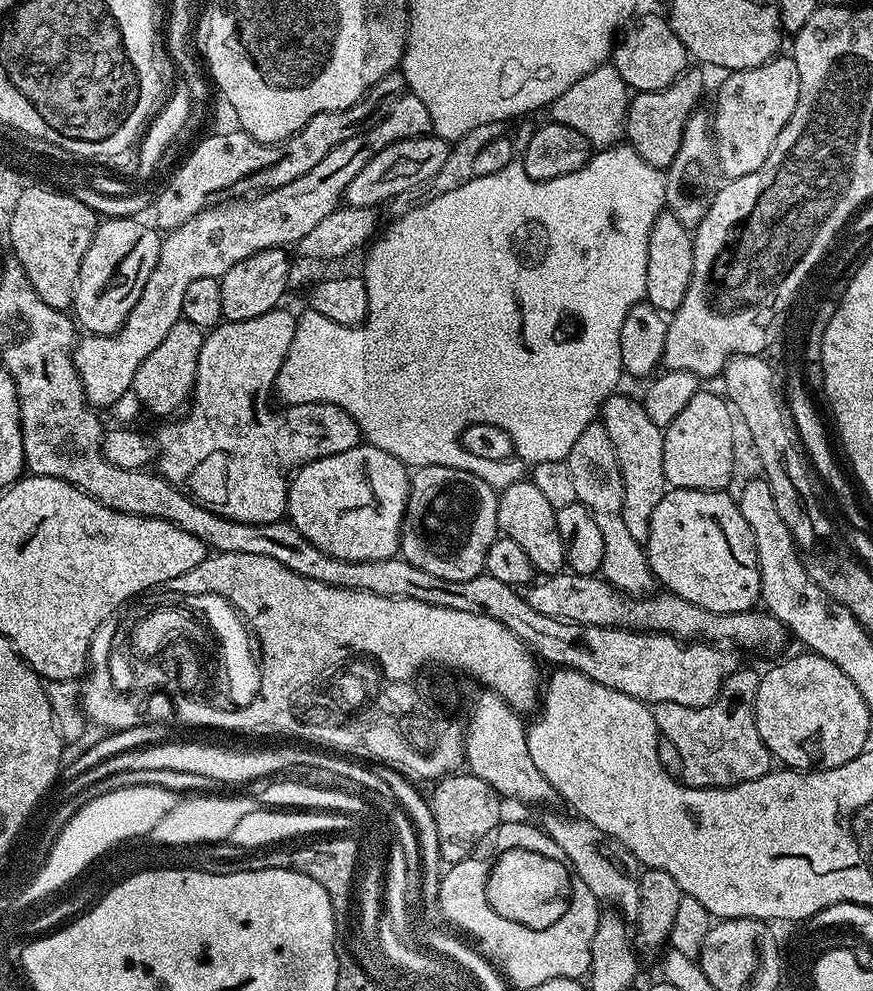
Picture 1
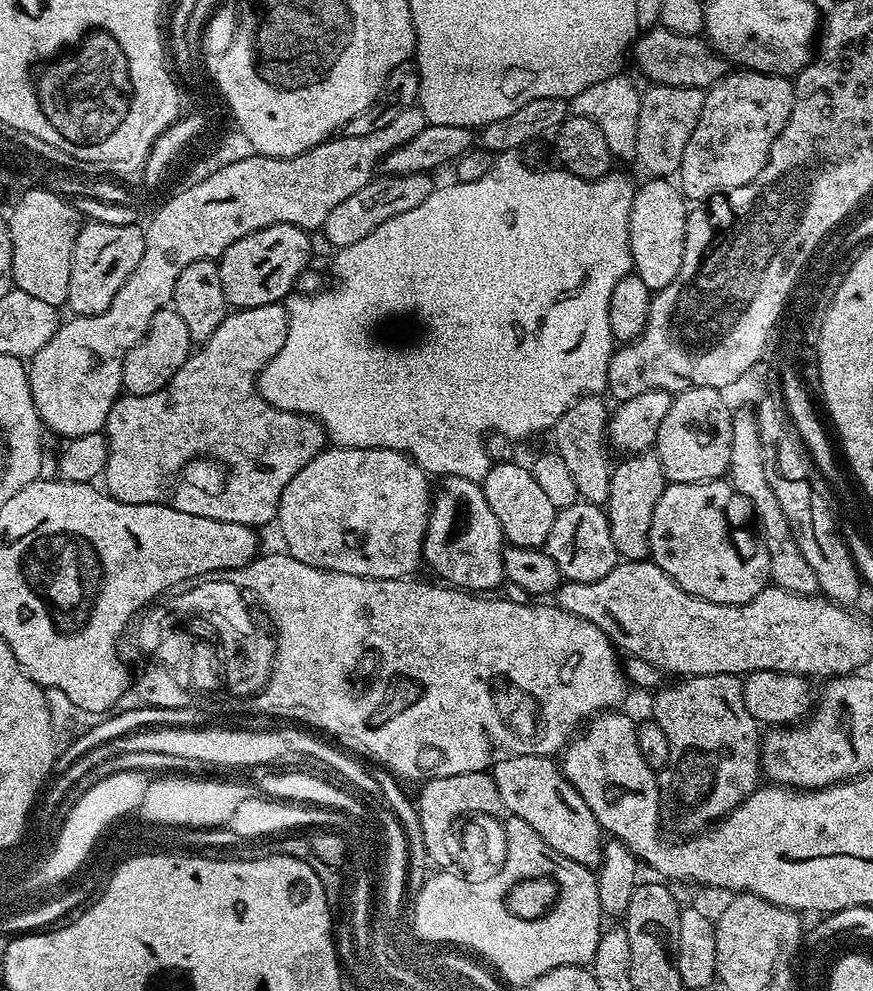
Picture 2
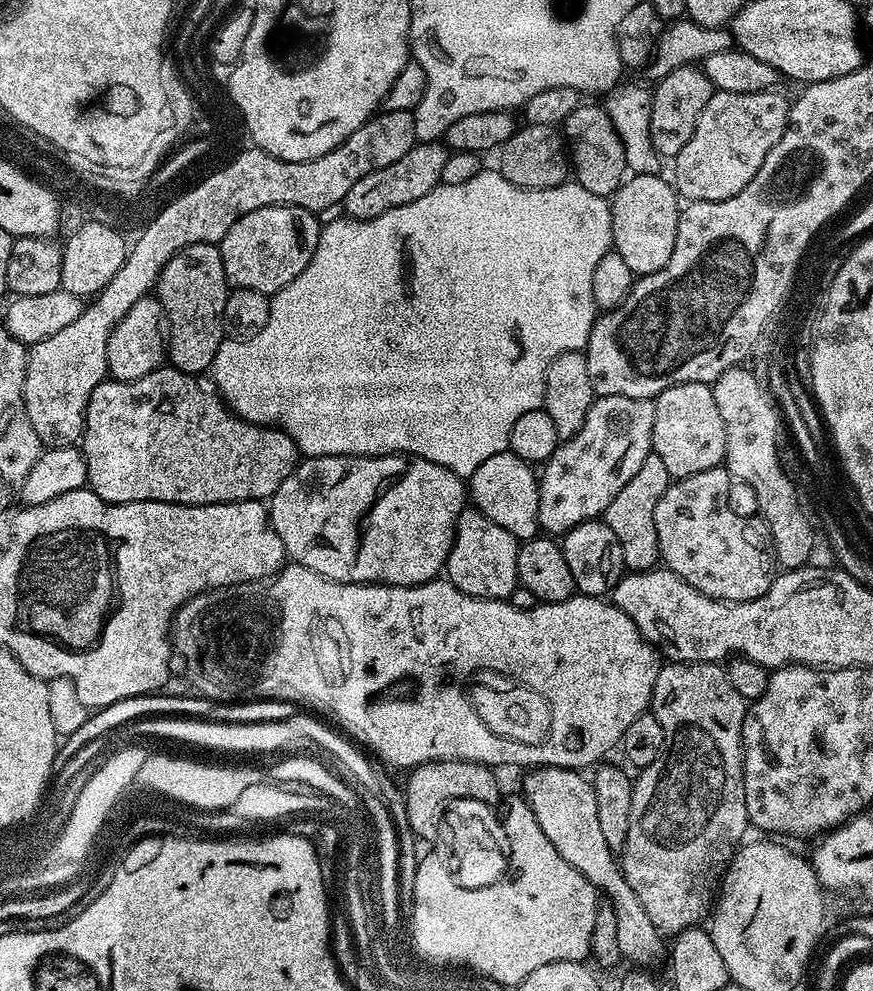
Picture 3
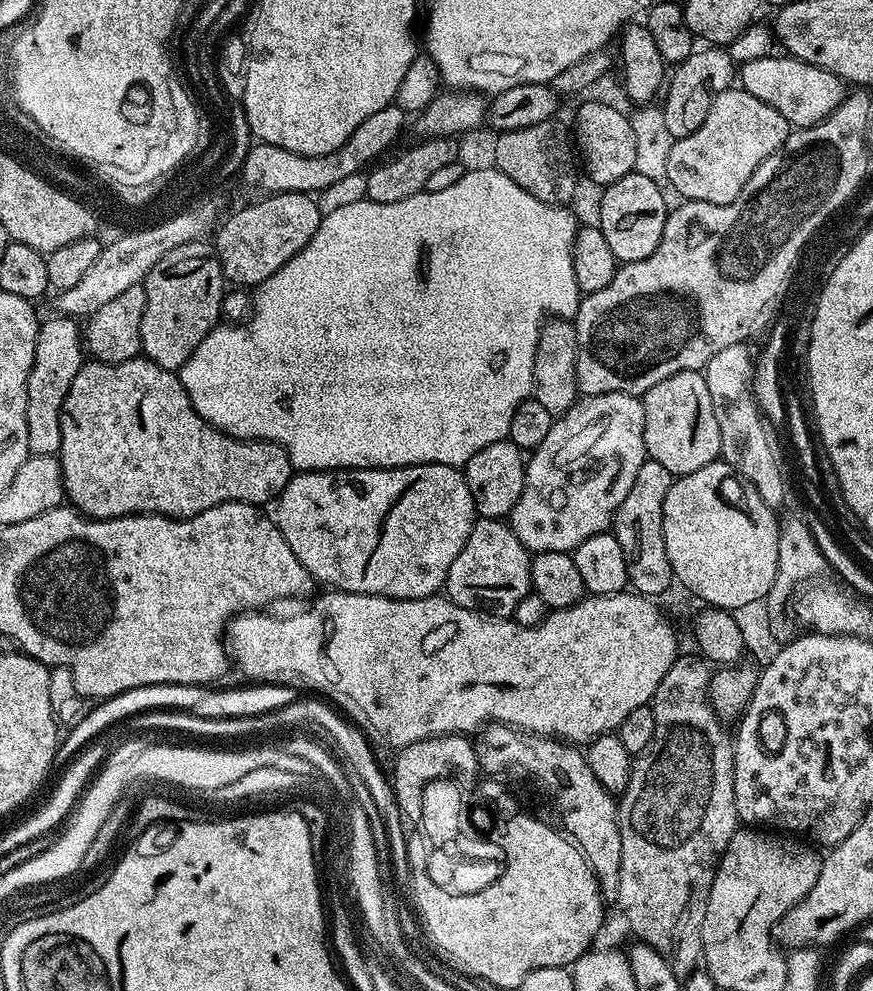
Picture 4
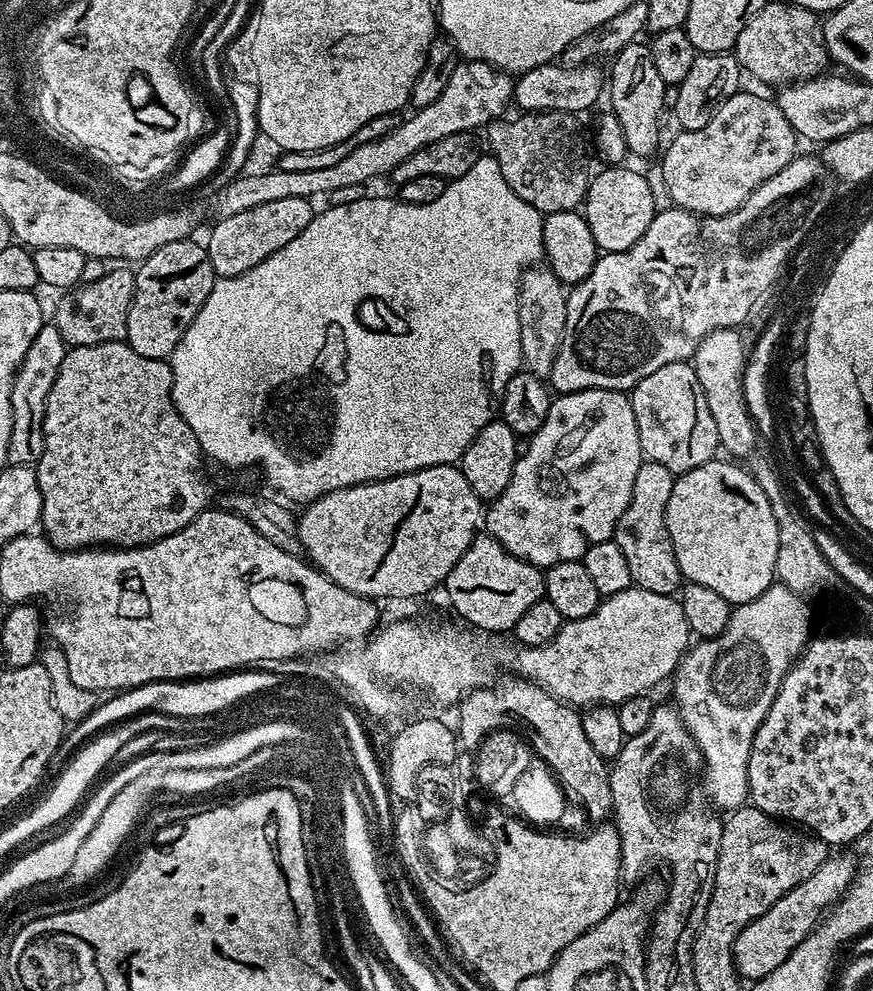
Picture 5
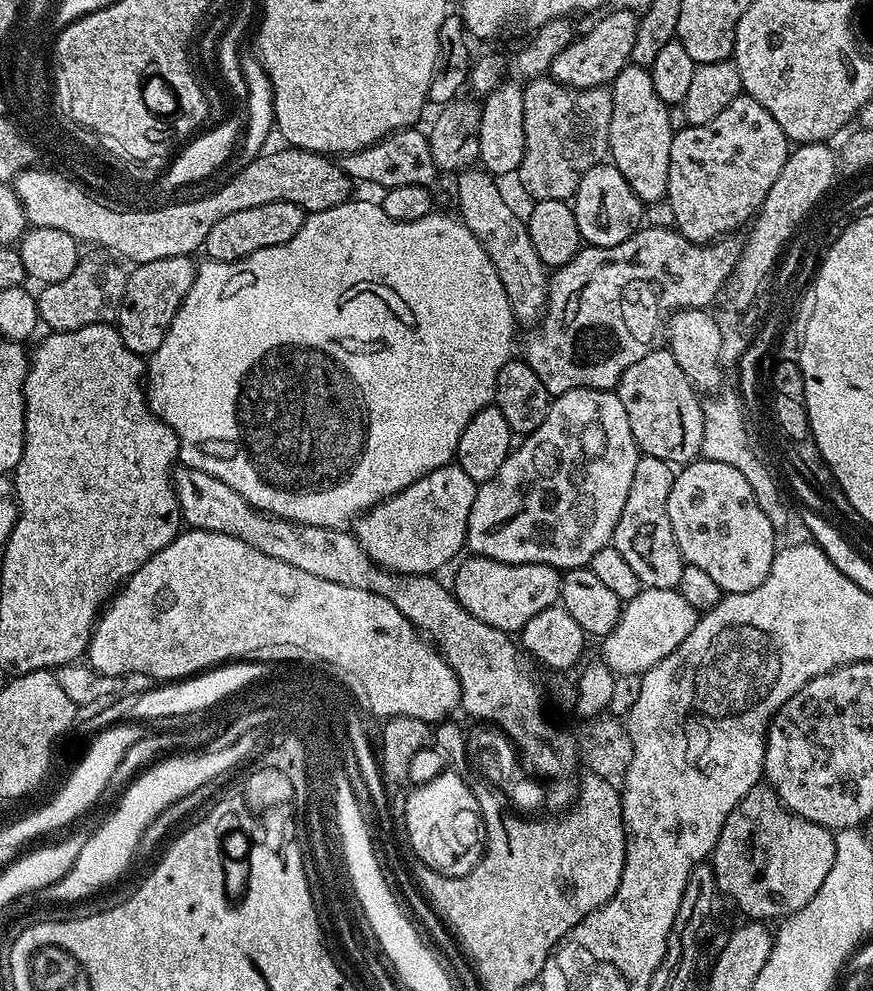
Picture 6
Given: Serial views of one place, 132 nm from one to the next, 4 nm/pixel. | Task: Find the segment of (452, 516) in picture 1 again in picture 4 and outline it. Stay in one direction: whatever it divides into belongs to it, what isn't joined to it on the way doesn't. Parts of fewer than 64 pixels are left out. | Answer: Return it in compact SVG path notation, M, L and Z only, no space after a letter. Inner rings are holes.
M477 519L470 530L470 538L466 538L466 546L462 546L462 554L454 558L454 566L450 566L450 574L446 578L444 588L448 599L466 610L483 612L490 616L511 617L514 606L526 598L532 587L532 556L528 549L518 542L511 527L504 520Z

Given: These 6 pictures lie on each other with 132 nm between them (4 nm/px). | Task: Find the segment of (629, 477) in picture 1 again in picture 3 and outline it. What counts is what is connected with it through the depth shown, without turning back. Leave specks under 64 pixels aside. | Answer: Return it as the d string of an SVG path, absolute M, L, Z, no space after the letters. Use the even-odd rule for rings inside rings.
M655 454L648 456L646 462L642 462L642 467L634 473L634 478L630 478L630 482L618 490L614 502L610 502L603 514L604 523L614 530L614 538L618 538L618 546L622 546L624 567L628 572L647 572L661 563L658 530L654 530L654 510L658 510L658 502L662 502L662 494L666 494L673 480L662 458Z

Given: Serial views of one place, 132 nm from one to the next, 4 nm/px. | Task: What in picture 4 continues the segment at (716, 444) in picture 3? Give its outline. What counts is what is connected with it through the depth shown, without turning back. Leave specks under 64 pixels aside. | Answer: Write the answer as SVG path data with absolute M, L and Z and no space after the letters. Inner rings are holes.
M703 371L679 372L670 374L670 378L662 378L658 386L650 386L642 394L644 402L644 450L647 459L658 462L658 466L666 466L673 477L685 476L694 470L702 470L702 466L717 463L720 456L720 435L718 434L718 418L714 418L714 406L710 402L710 390L706 390L706 378Z

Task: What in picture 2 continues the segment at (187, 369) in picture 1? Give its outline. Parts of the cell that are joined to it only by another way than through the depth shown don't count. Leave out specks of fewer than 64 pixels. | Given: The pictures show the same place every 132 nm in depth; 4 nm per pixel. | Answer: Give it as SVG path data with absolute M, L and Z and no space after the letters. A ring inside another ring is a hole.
M171 306L158 310L144 337L130 349L122 362L123 391L130 396L141 396L162 390L162 386L166 386L166 382L178 374L193 351L194 342L190 338L190 330L186 330L186 322L182 322L182 314L178 314Z

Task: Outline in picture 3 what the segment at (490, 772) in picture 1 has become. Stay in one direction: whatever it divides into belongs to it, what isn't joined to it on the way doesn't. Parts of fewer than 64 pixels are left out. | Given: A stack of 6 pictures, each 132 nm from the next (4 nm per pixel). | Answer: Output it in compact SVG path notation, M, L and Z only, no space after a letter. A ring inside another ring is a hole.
M536 766L524 776L522 795L534 810L534 818L538 818L538 826L542 826L542 834L550 838L554 850L574 866L585 878L596 887L597 893L606 895L607 903L614 906L614 914L618 921L618 948L621 957L627 960L641 960L641 965L648 966L651 960L665 959L666 940L656 929L654 922L646 914L642 902L638 902L638 894L630 890L630 882L626 882L617 857L606 846L606 838L602 838L602 829L598 823L598 802L594 798L592 781L587 775L571 768L550 768Z

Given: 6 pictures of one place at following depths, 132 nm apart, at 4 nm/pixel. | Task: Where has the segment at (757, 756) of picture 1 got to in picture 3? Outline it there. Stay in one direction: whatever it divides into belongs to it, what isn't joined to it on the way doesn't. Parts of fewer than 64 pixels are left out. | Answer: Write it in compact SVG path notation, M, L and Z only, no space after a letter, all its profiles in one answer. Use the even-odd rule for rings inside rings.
M665 663L660 669L658 678L654 682L652 691L652 703L650 710L662 722L662 734L666 734L664 752L658 758L658 762L650 762L650 766L639 769L632 786L632 805L630 806L630 831L626 834L626 846L619 853L618 863L626 882L630 882L630 890L638 894L638 902L646 909L650 922L665 937L675 937L677 932L687 928L697 927L700 920L709 915L714 908L714 897L718 892L718 885L724 875L724 870L736 855L737 848L741 847L745 839L744 831L749 831L748 811L746 810L746 790L744 789L744 739L742 738L742 726L746 702L734 686L730 686L727 667L715 664L673 664Z

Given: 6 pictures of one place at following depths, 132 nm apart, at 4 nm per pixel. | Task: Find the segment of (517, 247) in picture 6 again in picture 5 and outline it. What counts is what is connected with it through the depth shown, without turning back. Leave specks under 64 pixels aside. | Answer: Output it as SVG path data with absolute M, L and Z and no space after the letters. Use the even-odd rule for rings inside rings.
M528 266L520 273L518 294L518 322L522 338L523 367L535 376L548 378L552 375L554 358L566 330L568 292L565 284L547 266Z

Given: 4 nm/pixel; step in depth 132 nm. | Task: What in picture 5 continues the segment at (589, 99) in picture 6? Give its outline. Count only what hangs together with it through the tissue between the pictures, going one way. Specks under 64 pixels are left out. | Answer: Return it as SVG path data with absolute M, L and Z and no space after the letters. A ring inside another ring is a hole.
M529 112L527 114L517 115L517 117L518 117L517 120L514 121L513 124L508 124L505 126L504 132L489 131L487 133L487 135L489 134L488 140L490 143L492 143L492 148L490 148L491 155L495 156L496 161L498 162L498 166L502 166L502 178L506 178L506 182L510 186L510 190L514 190L514 194L518 194L518 198L522 198L522 202L526 202L529 206L531 206L531 208L535 208L536 211L541 214L547 214L550 212L561 212L562 210L570 210L571 212L577 211L577 209L579 209L581 207L581 205L583 205L583 203L584 203L584 196L588 192L588 181L590 179L590 171L588 172L588 150L589 150L589 154L590 154L590 148L589 148L588 144L587 144L587 146L584 145L584 136L582 133L580 133L579 122L576 121L579 119L577 119L577 117L575 115L573 115L573 113L571 113L571 112Z

